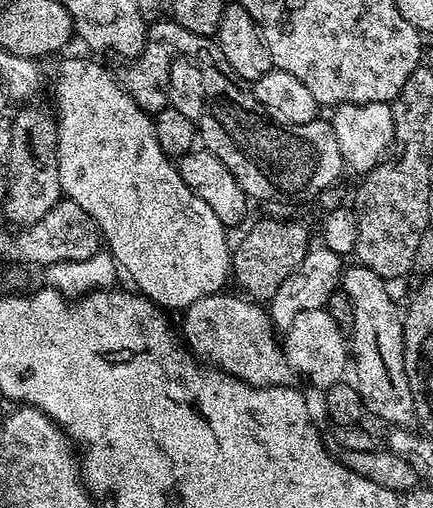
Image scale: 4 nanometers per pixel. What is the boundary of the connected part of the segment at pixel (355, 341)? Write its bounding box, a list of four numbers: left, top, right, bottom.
[341,266,416,428]

